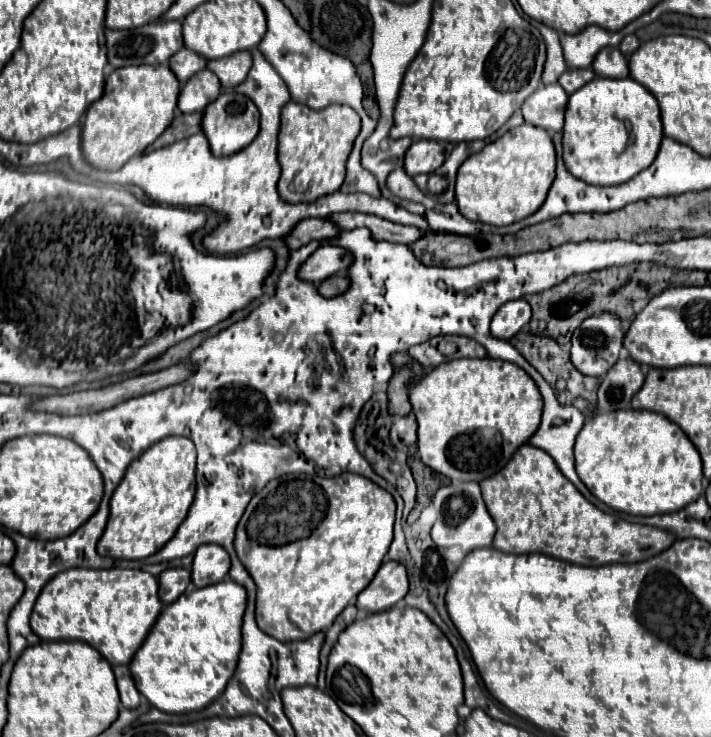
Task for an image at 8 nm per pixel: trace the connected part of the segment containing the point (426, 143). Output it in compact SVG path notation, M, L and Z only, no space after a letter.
M416 140L416 142L412 142L412 146L406 152L404 170L408 172L408 176L430 174L436 168L440 168L444 158L446 158L446 152L438 142L434 142L434 140Z

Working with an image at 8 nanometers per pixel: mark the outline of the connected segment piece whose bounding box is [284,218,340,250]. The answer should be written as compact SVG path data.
M308 218L308 220L300 220L290 234L284 236L284 242L290 250L296 250L304 244L308 244L310 240L324 240L328 236L338 236L338 228L334 224L330 224L328 220L322 218Z

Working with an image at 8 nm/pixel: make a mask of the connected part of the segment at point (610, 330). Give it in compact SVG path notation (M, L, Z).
M596 314L586 318L580 324L580 332L576 328L572 336L570 360L574 368L584 376L602 376L606 374L618 360L622 350L624 330L620 326L618 316L614 314Z

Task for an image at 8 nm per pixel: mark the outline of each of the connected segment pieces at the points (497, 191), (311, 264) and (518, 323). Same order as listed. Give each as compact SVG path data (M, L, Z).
M522 124L462 162L456 176L456 206L472 222L508 226L530 216L544 204L544 196L556 176L554 170L556 150L548 132L532 124Z
M322 244L300 268L298 278L306 280L310 284L318 284L326 278L330 278L336 272L346 272L348 264L352 264L352 258L342 248L336 248L332 244Z
M526 300L506 302L504 306L500 306L500 310L492 318L492 324L490 324L492 336L500 340L510 340L514 334L522 330L524 324L530 322L530 314L532 312Z

